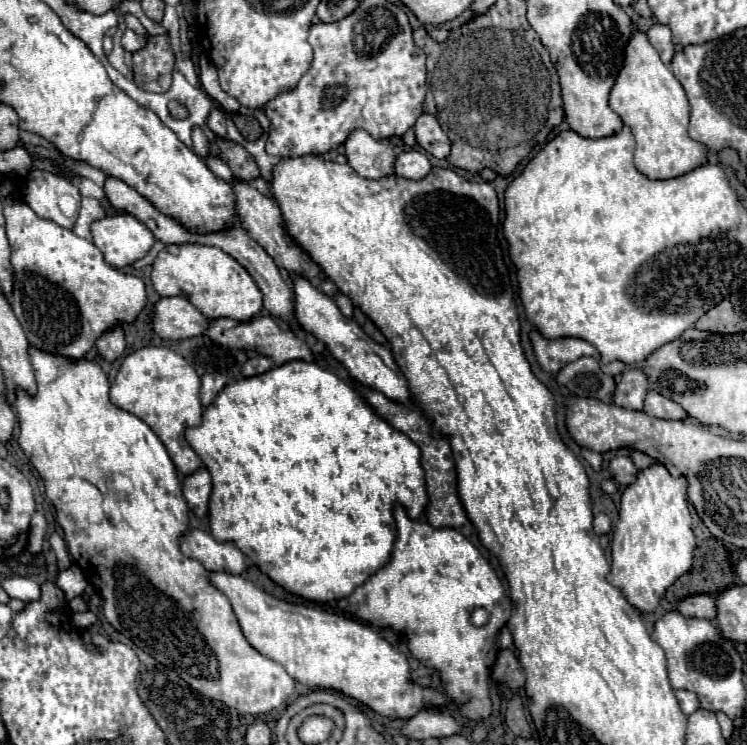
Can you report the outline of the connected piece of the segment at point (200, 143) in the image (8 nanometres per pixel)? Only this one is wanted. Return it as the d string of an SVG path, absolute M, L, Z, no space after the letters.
M194 129L194 153L202 159L202 161L206 161L210 155L208 155L208 141L206 141L206 135L200 131L200 129Z

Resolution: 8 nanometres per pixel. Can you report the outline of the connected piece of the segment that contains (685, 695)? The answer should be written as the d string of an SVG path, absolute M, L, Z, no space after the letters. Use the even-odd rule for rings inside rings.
M676 691L680 709L684 715L692 715L700 705L698 705L698 697L692 691Z

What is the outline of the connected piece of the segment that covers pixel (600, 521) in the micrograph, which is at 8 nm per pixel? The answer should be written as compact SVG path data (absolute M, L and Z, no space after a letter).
M598 513L598 515L594 517L594 531L596 531L596 535L606 535L606 533L610 533L610 519L608 519L608 515Z

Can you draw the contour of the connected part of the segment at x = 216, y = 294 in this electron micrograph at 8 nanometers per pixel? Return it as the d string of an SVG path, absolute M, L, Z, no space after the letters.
M168 245L164 251L158 253L154 265L152 265L152 285L162 297L180 295L186 297L202 315L208 319L228 317L236 321L248 321L262 309L262 293L254 279L248 275L248 271L228 253L224 253L218 247L206 247L206 245Z

